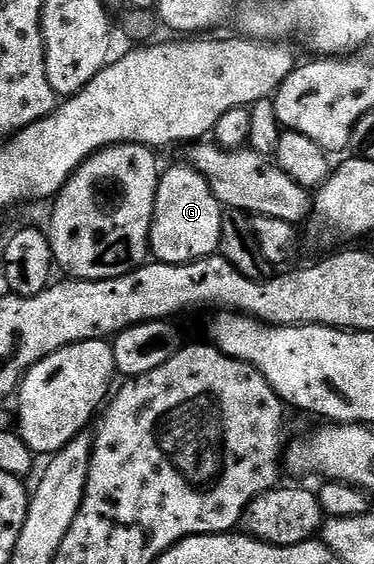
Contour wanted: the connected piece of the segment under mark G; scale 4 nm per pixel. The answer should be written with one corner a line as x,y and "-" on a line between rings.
190,164
171,166
168,170
166,167
159,176
151,225
150,253
158,261
169,264
185,264
207,258
219,250
224,221
224,207
220,206
205,176
197,173

